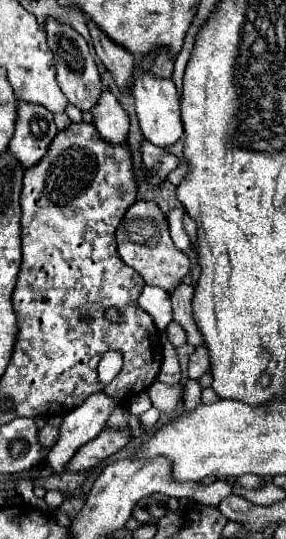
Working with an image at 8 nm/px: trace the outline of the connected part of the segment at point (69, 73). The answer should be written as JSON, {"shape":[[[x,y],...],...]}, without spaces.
{"shape":[[[47,18],[45,22],[45,32],[47,32],[47,44],[53,52],[53,62],[55,62],[55,72],[57,72],[57,84],[63,90],[63,94],[67,96],[67,100],[71,104],[75,104],[81,110],[89,110],[101,92],[101,78],[97,72],[97,64],[89,52],[87,42],[81,38],[81,34],[77,34],[73,28],[69,28],[67,24],[57,22],[55,18]]]}

